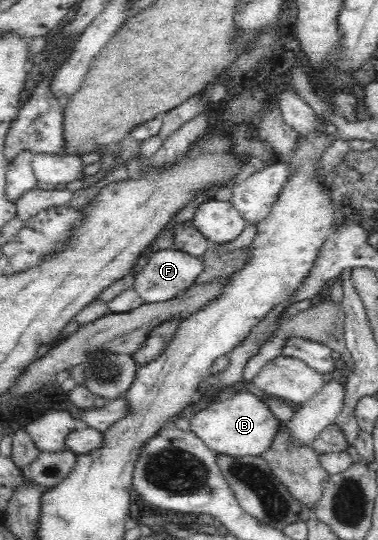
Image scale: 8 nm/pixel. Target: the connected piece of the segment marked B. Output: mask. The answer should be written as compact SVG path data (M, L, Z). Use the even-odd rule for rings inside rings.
M248 390L239 391L231 399L211 402L188 418L190 430L215 455L241 457L261 456L270 449L280 421L267 409L265 402Z

